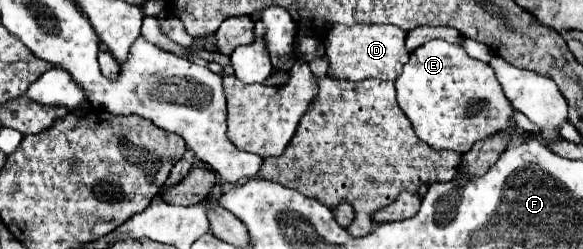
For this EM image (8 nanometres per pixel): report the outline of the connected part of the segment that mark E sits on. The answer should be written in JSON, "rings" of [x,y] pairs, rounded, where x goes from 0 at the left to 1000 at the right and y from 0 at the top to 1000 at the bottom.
{"rings":[[[739,157],[715,189],[678,325],[681,414],[702,470],[712,542],[746,598],[801,614],[815,566],[873,510],[877,414],[839,253],[804,229],[787,181]]]}

